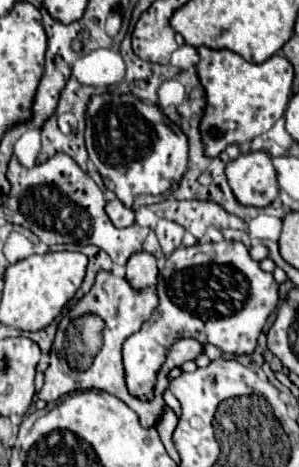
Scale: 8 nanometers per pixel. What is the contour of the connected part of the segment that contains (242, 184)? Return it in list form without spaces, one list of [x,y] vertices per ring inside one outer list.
[[[265,150],[241,154],[237,160],[231,160],[225,170],[235,198],[245,206],[265,208],[279,194],[275,168]]]

